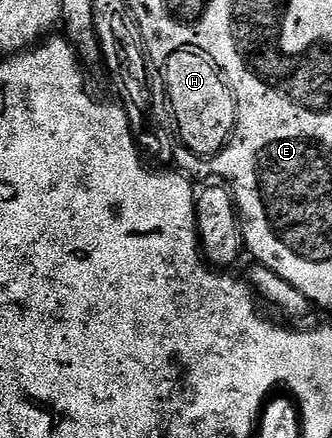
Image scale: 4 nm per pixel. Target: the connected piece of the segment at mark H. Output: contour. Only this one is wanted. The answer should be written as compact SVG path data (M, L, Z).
M190 48L172 53L163 63L162 70L165 70L161 74L162 80L165 81L165 98L169 101L169 110L173 113L174 120L177 121L177 134L181 137L182 144L193 153L193 156L200 156L205 160L212 158L229 143L233 127L237 124L235 96L229 83L225 81L225 75L204 52Z

